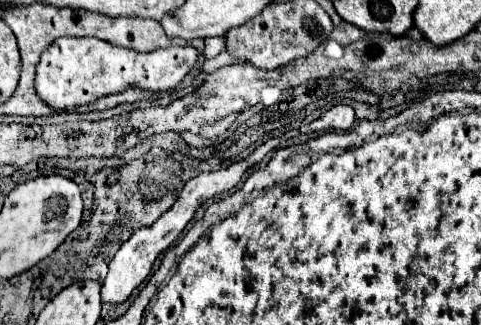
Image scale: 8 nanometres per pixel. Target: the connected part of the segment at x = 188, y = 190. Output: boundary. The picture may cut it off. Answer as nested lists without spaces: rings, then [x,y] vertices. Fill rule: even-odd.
[[[268,139],[262,147],[258,147],[248,159],[240,161],[240,163],[232,163],[230,167],[226,169],[220,169],[220,171],[208,171],[208,173],[200,173],[196,175],[194,179],[190,179],[182,193],[178,195],[174,207],[170,207],[170,211],[166,211],[166,215],[160,215],[158,221],[154,221],[150,227],[140,227],[138,231],[132,233],[132,237],[118,249],[118,253],[114,255],[114,259],[110,261],[110,271],[106,275],[106,281],[102,283],[102,301],[106,303],[124,303],[130,293],[140,285],[144,283],[144,279],[150,275],[152,271],[152,263],[156,261],[156,257],[162,253],[162,249],[168,249],[176,239],[178,235],[182,233],[182,229],[186,227],[186,223],[194,217],[194,213],[198,211],[198,207],[210,199],[210,197],[216,197],[216,195],[222,195],[226,191],[230,191],[232,187],[238,185],[238,181],[242,179],[242,175],[254,167],[256,163],[260,163],[270,151],[274,151],[278,147],[278,139]]]

